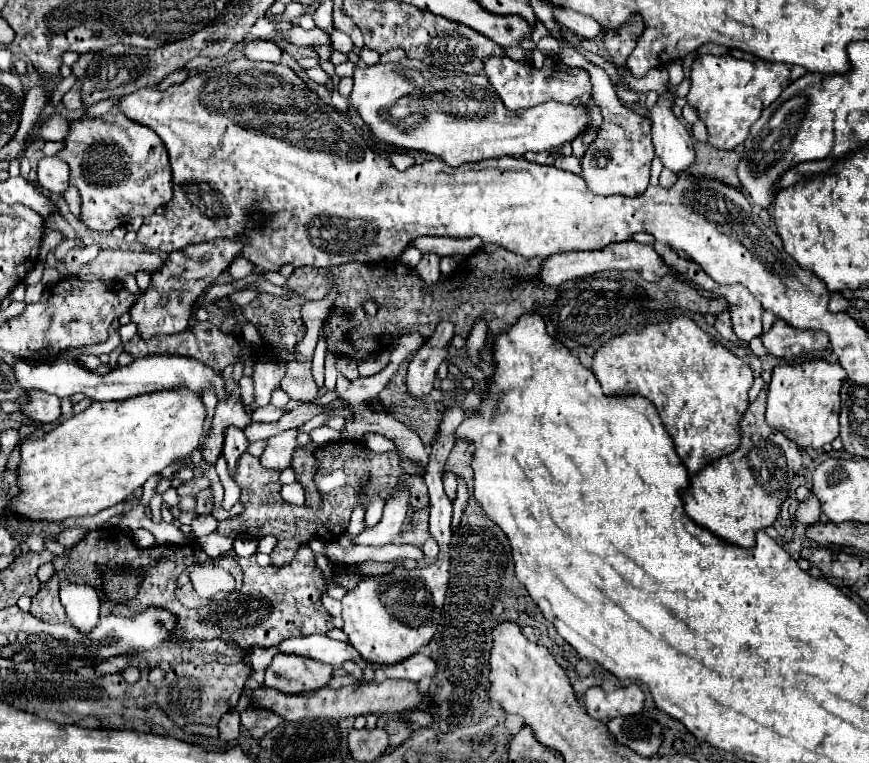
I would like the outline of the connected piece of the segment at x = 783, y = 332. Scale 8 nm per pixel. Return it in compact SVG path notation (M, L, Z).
M776 321L768 333L762 335L764 347L770 355L782 359L806 359L818 351L830 347L828 339L820 331L798 331L786 321Z

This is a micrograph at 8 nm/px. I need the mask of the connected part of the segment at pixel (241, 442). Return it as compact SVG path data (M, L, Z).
M228 427L226 429L226 443L224 443L222 455L224 455L226 463L228 463L228 473L232 477L236 473L236 463L238 463L240 455L246 453L248 445L250 445L250 441L246 439L246 435L244 435L242 429L238 429L238 427Z

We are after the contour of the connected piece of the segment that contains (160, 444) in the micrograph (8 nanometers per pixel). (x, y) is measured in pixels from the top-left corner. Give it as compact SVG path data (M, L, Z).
M178 385L170 391L156 391L124 401L94 401L84 413L72 415L62 425L52 429L42 439L24 439L18 467L20 495L10 503L10 511L28 519L52 519L62 521L66 517L96 515L120 501L132 491L142 487L152 475L160 473L170 463L188 457L202 437L202 425L206 419L206 407L200 393Z

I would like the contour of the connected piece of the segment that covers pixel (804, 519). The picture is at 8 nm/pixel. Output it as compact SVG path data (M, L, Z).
M810 495L804 503L798 505L796 509L796 521L802 525L814 525L820 519L820 507L818 507L818 499L814 499L814 495Z

